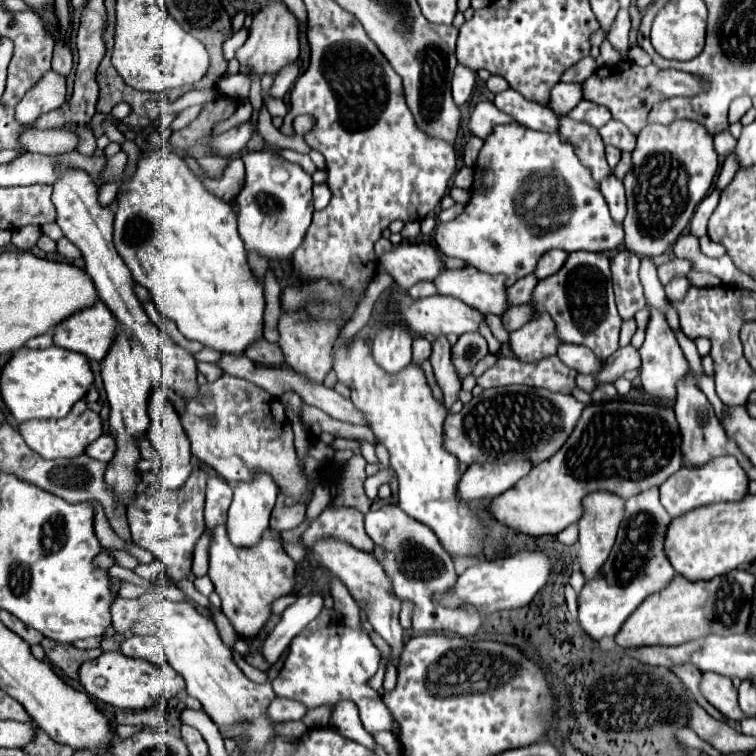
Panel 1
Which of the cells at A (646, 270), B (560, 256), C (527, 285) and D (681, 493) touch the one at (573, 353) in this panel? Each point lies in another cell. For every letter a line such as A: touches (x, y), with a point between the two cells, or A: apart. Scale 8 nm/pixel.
A: apart
B: apart
C: apart
D: apart

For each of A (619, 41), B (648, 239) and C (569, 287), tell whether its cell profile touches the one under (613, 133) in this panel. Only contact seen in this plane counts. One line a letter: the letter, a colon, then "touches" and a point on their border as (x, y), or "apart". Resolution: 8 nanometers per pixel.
A: apart
B: touches (636, 143)
C: apart

